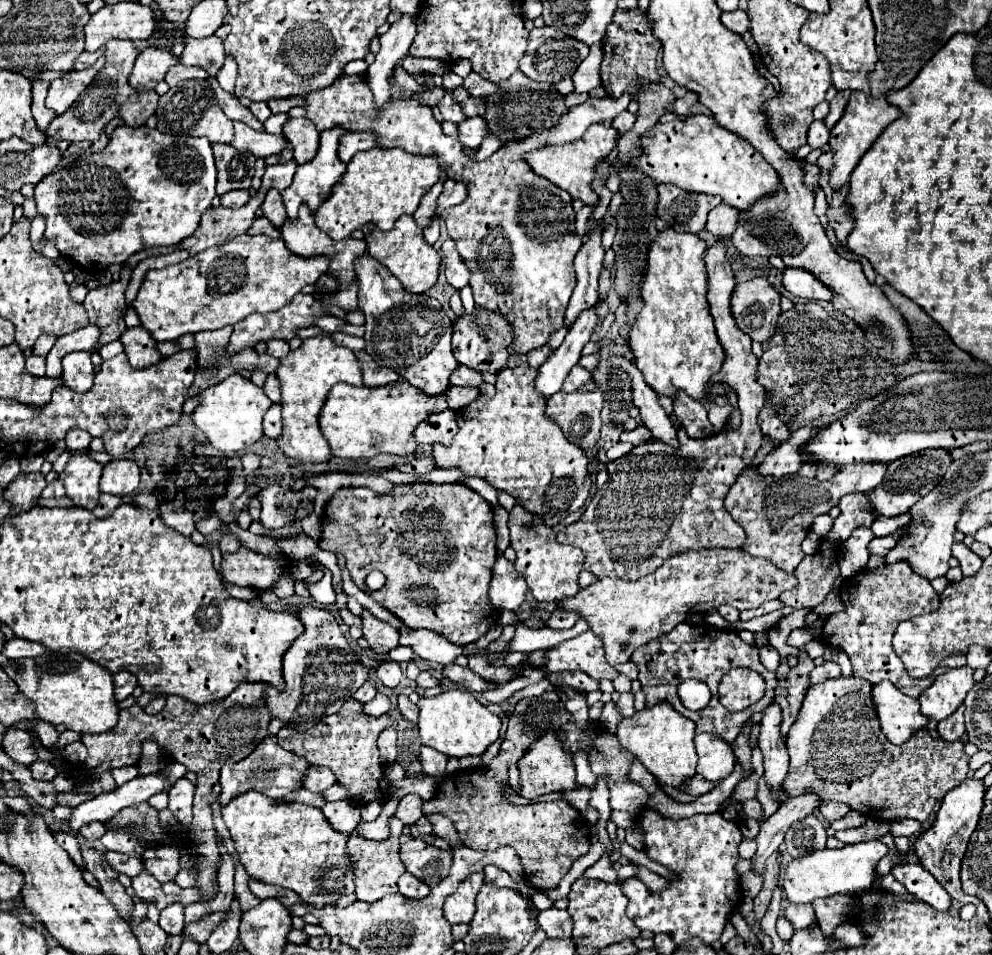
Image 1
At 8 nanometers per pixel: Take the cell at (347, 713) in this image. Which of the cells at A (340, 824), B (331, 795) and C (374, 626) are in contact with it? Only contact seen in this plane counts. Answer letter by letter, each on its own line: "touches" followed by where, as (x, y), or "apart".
A: touches (354, 802)
B: touches (344, 787)
C: apart

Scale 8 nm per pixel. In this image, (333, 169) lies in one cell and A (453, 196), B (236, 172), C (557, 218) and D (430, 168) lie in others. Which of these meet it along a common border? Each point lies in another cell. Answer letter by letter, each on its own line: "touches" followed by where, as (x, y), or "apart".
A: apart
B: apart
C: touches (333, 127)
D: touches (332, 190)

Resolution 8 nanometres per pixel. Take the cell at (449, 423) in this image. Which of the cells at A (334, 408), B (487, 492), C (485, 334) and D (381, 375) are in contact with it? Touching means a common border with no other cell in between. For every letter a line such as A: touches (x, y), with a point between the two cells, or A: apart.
A: touches (422, 421)
B: apart
C: apart
D: apart

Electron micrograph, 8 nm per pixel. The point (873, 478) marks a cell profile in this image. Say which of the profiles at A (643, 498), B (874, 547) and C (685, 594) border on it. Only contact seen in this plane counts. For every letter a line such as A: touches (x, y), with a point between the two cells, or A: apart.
A: touches (731, 515)
B: apart
C: touches (768, 561)

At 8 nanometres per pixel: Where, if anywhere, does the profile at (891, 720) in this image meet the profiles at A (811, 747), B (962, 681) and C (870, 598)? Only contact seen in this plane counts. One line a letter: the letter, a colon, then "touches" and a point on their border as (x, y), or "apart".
A: touches (879, 723)
B: touches (920, 711)
C: touches (896, 687)

